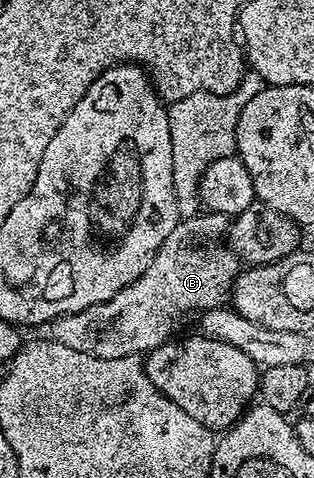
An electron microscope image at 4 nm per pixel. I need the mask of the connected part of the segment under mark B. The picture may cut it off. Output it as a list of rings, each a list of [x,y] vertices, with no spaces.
[[[206,216],[203,217],[191,217],[188,219],[188,221],[183,221],[183,219],[176,220],[175,226],[171,231],[169,231],[167,237],[164,238],[164,240],[160,243],[159,249],[156,250],[154,257],[152,257],[151,260],[147,262],[147,266],[145,266],[139,277],[130,281],[128,285],[114,293],[112,297],[107,301],[102,301],[96,305],[91,305],[87,309],[82,309],[79,313],[66,313],[66,315],[63,317],[55,317],[51,321],[46,321],[46,323],[43,325],[38,326],[38,336],[45,341],[65,343],[65,347],[73,347],[73,351],[81,351],[85,355],[93,355],[94,357],[100,357],[101,359],[121,359],[122,357],[134,358],[136,356],[135,353],[146,355],[150,353],[152,349],[155,349],[163,342],[166,342],[168,338],[172,336],[171,328],[173,328],[174,325],[182,319],[183,313],[193,312],[192,314],[194,314],[196,311],[216,308],[216,306],[222,302],[219,301],[222,299],[222,297],[224,300],[225,292],[229,287],[229,277],[227,281],[227,253],[229,257],[229,249],[228,246],[224,244],[224,242],[224,246],[221,242],[219,242],[218,227],[215,226],[213,222],[206,221],[206,219],[211,219],[208,219]]]

